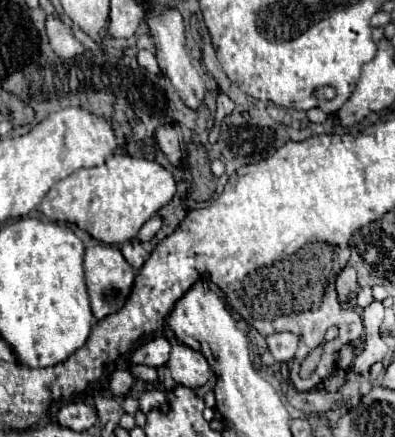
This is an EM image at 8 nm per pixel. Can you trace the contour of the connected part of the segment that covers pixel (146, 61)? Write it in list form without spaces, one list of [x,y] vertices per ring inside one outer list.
[[[141,49],[141,51],[139,51],[139,55],[137,55],[137,61],[139,61],[139,65],[141,65],[141,67],[145,67],[145,69],[149,69],[149,71],[157,71],[157,73],[161,75],[159,65],[157,65],[157,61],[155,61],[155,55],[153,55],[151,51]]]

